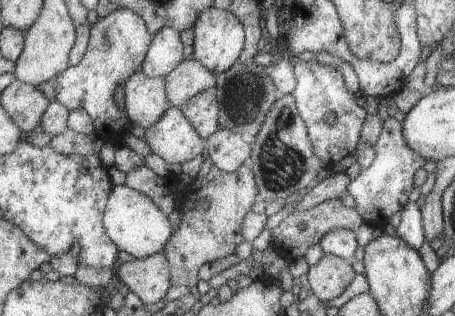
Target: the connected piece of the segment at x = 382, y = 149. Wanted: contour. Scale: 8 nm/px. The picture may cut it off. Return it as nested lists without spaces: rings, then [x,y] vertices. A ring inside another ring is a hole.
[[[394,116],[384,120],[380,137],[374,145],[376,151],[373,163],[362,168],[360,174],[351,179],[347,187],[347,193],[352,195],[356,203],[358,213],[365,222],[380,229],[388,224],[388,220],[396,211],[400,211],[408,202],[408,197],[414,189],[414,175],[418,169],[423,168],[427,162],[416,151],[410,151],[410,147],[404,143],[402,135],[402,122]]]

